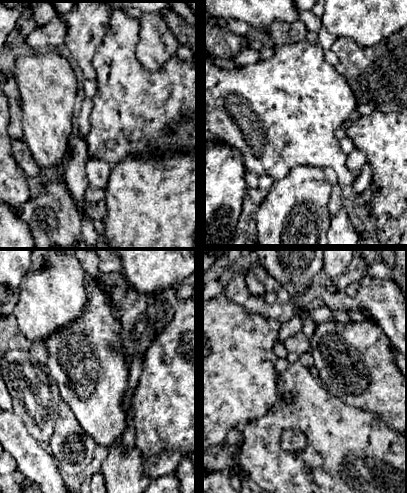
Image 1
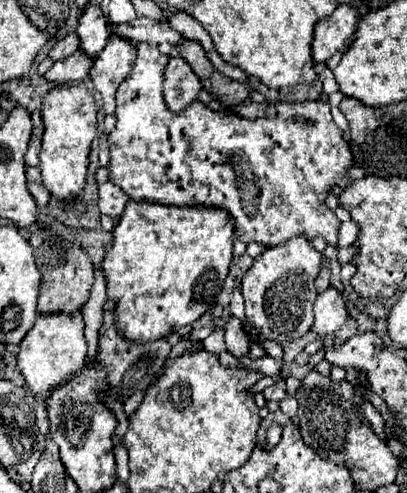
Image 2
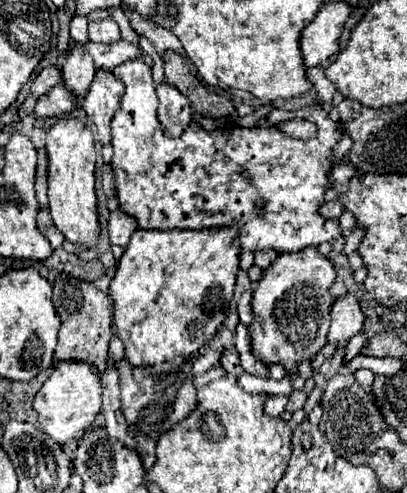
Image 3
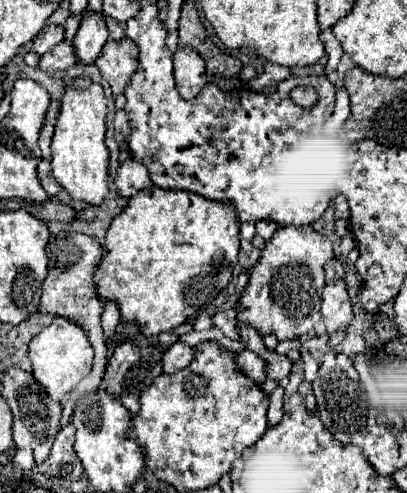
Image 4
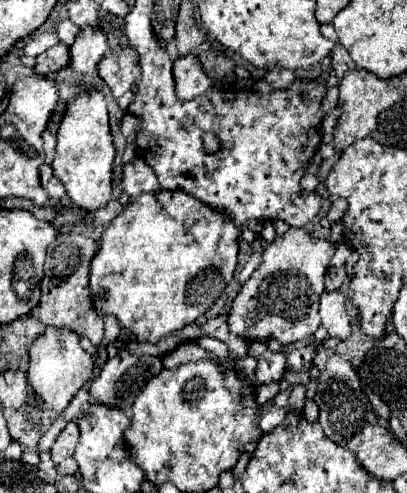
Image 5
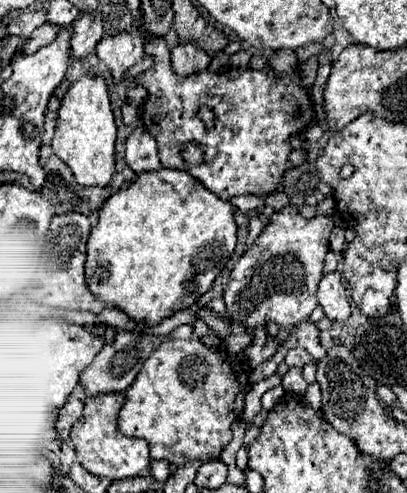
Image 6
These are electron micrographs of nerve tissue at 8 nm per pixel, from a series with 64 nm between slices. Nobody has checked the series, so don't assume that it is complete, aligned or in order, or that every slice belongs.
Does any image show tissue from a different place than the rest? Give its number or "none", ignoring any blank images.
none

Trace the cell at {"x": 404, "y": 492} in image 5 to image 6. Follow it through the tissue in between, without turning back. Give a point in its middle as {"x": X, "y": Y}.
{"x": 403, "y": 465}

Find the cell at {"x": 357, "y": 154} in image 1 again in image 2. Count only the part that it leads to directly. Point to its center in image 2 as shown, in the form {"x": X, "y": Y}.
{"x": 348, "y": 232}

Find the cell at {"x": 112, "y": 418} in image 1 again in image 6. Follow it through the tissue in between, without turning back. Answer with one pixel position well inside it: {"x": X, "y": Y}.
{"x": 103, "y": 451}

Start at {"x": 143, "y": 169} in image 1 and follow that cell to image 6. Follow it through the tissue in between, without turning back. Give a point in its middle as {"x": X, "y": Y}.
{"x": 158, "y": 247}

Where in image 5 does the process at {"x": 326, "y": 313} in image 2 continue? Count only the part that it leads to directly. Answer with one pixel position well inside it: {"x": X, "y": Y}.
{"x": 334, "y": 317}

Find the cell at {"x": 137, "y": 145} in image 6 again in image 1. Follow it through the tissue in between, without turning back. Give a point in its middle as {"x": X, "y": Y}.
{"x": 98, "y": 173}

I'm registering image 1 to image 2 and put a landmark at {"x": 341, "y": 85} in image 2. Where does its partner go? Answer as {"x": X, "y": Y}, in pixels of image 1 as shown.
{"x": 331, "y": 25}

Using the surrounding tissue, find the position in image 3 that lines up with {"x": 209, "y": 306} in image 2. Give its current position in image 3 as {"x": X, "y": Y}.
{"x": 219, "y": 323}

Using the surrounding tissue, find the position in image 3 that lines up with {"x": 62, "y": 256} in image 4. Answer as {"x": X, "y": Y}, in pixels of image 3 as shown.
{"x": 70, "y": 309}

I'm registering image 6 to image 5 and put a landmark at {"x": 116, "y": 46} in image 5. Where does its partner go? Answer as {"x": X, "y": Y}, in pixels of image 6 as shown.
{"x": 114, "y": 22}

